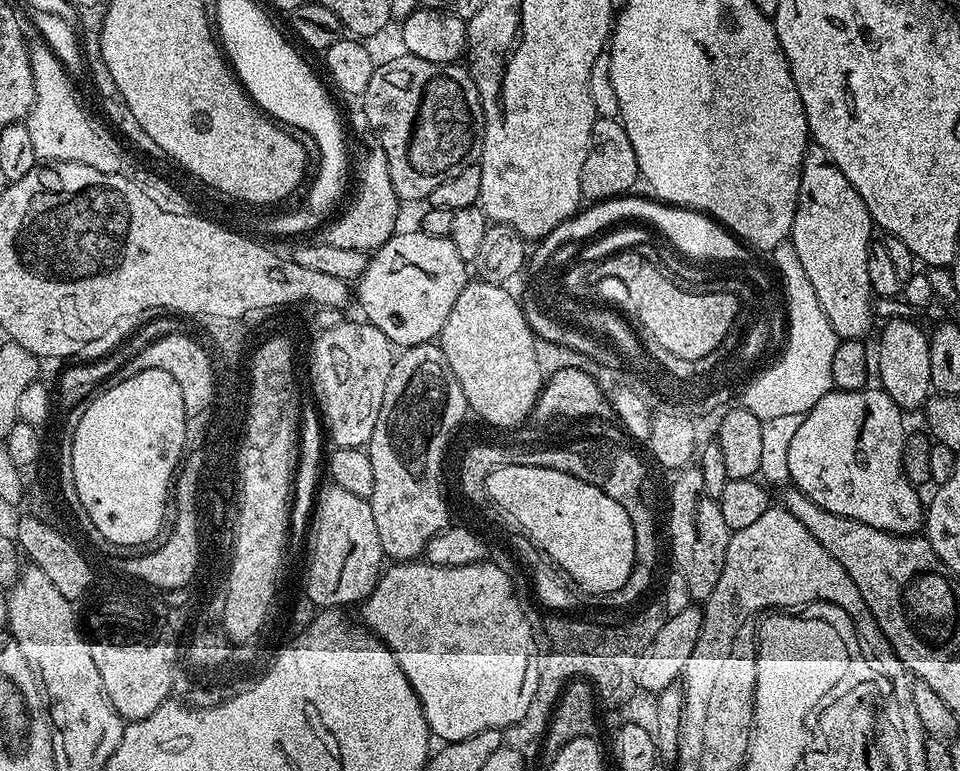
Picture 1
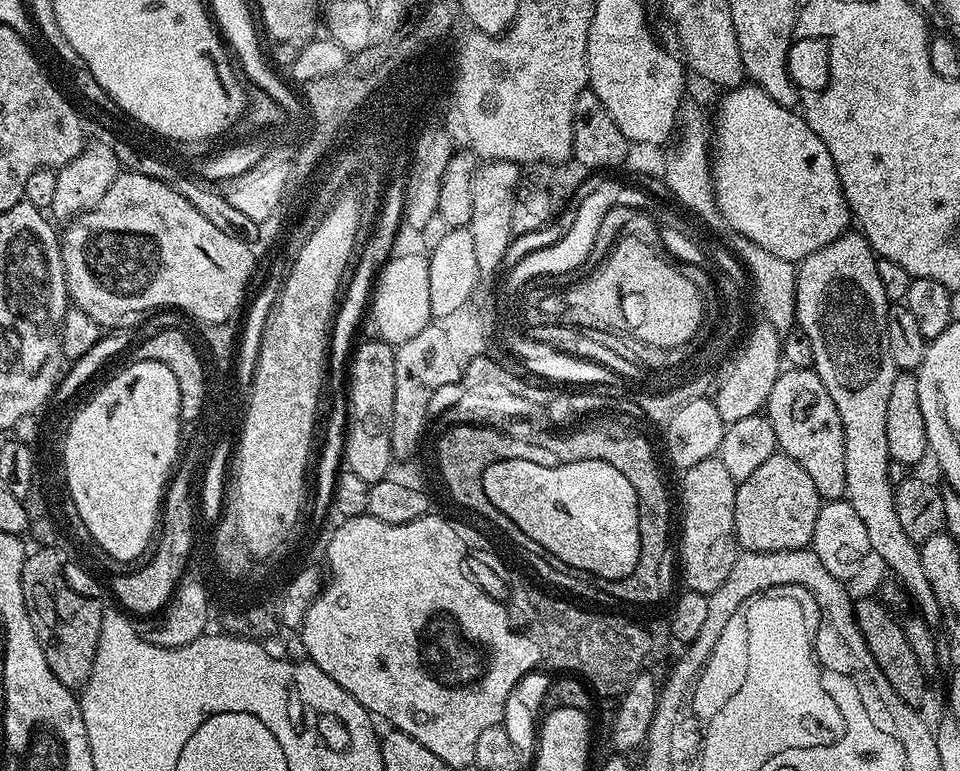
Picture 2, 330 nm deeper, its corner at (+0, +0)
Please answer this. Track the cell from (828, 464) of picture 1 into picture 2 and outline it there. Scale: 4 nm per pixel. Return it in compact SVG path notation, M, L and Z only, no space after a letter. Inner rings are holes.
M788 368L781 371L778 382L774 382L774 390L770 390L766 415L774 426L779 451L794 458L794 462L798 462L798 466L810 474L814 490L818 490L821 501L841 499L846 486L846 446L842 418L838 418L838 410L815 370Z

